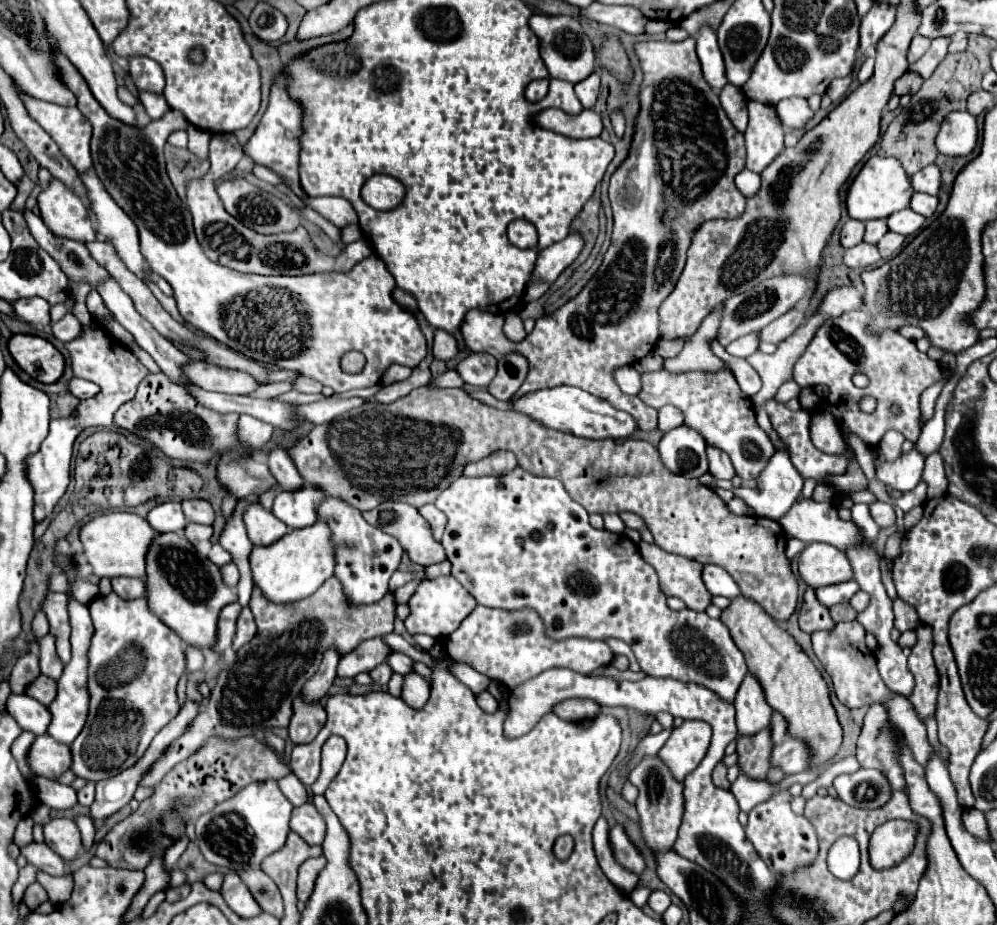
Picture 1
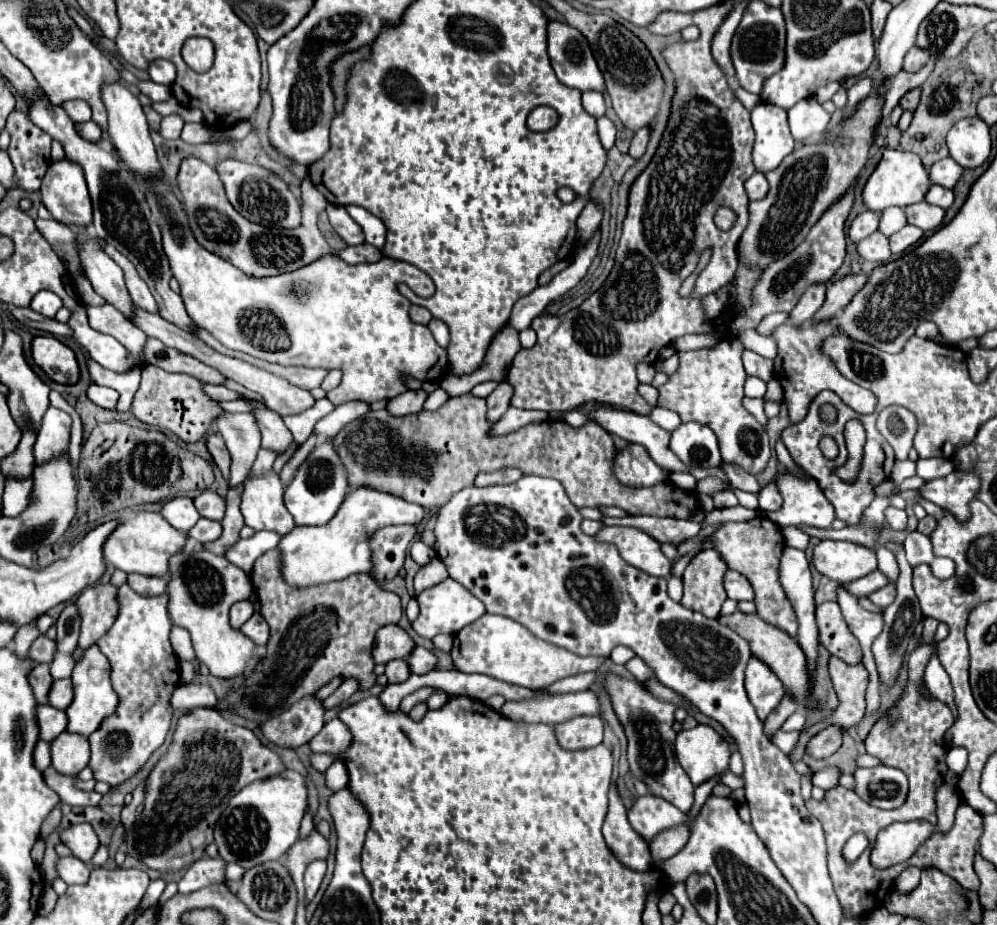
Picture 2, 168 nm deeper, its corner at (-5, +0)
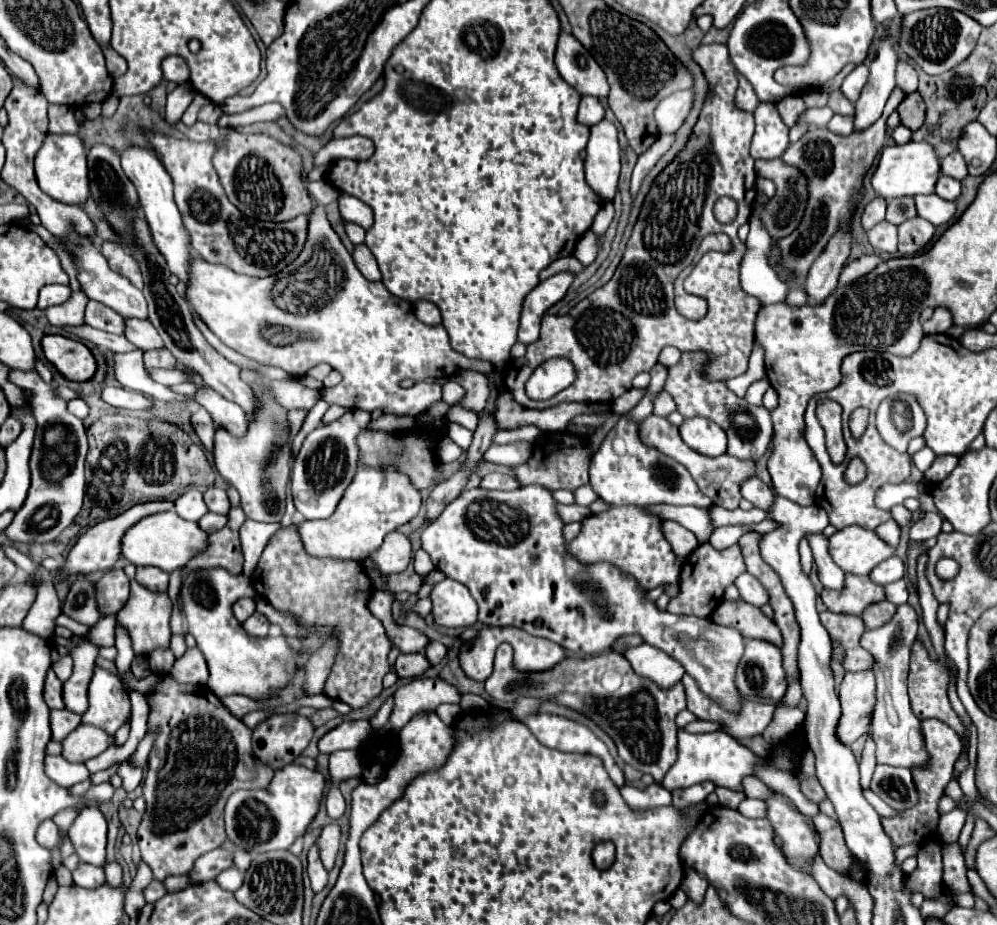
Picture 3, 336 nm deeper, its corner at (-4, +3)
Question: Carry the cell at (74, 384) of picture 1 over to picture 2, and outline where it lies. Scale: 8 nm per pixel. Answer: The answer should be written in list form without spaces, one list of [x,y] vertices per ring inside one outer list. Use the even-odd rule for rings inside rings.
[[[91,384],[91,386],[89,386],[87,396],[89,396],[91,402],[95,402],[97,406],[107,408],[107,410],[115,410],[117,400],[119,400],[119,394],[117,394],[115,390],[103,388],[103,386],[97,386],[97,384]]]

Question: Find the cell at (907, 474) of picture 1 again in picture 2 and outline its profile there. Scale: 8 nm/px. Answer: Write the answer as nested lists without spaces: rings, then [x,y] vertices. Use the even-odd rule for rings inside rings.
[[[955,470],[949,476],[935,478],[921,488],[921,496],[939,508],[951,512],[959,522],[971,518],[969,502],[977,496],[981,478],[975,472]]]

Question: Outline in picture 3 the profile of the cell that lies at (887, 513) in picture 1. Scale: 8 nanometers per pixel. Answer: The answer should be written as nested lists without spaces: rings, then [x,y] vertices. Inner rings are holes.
[[[894,505],[894,507],[890,509],[890,513],[892,513],[892,519],[894,519],[900,527],[908,525],[908,523],[910,523],[910,519],[912,519],[912,513],[910,513],[904,505]]]

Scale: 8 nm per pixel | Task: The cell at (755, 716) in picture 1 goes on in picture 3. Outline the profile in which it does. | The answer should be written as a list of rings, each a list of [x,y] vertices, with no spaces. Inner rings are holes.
[[[748,639],[744,657],[738,663],[736,685],[746,697],[762,697],[778,703],[788,685],[780,649],[766,641]]]

